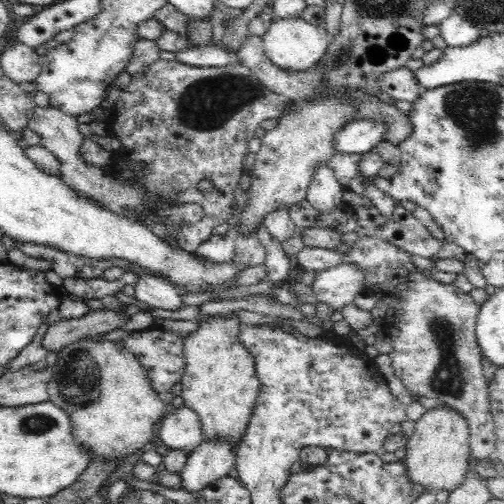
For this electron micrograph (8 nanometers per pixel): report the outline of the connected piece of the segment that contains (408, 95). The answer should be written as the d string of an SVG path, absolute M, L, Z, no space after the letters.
M407 66L384 73L379 78L379 85L381 90L395 100L407 100L411 103L426 92L426 88L418 82L415 72Z

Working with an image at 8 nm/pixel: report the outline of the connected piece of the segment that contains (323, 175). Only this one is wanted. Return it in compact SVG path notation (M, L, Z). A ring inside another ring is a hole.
M320 165L308 187L306 201L320 213L338 209L342 202L342 187L336 182L329 165Z

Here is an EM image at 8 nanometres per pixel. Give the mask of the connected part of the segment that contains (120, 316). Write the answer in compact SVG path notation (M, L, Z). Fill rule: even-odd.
M108 308L101 310L89 310L81 318L62 319L50 326L43 338L46 350L58 351L70 342L76 342L80 338L94 338L106 335L126 325L132 316L125 311L115 311Z

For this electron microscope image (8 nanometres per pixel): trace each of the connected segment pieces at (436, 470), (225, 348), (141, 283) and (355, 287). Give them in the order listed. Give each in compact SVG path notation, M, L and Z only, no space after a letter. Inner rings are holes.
M448 405L430 408L415 422L414 431L409 436L406 456L407 477L421 484L426 491L452 491L464 482L468 473L466 464L469 456L470 427L468 421Z
M214 315L206 321L200 321L196 331L184 338L184 372L181 376L182 397L184 405L187 405L199 416L202 423L202 432L205 438L221 436L233 442L231 446L238 446L238 440L242 438L246 424L250 420L252 408L255 406L256 396L259 394L259 378L256 374L254 357L246 350L240 341L244 323L238 319L238 315Z
M142 274L135 286L135 298L150 307L169 311L180 311L186 307L179 293L162 277Z
M345 261L318 273L313 283L311 288L318 301L334 311L340 311L346 304L351 304L368 284L362 268Z

